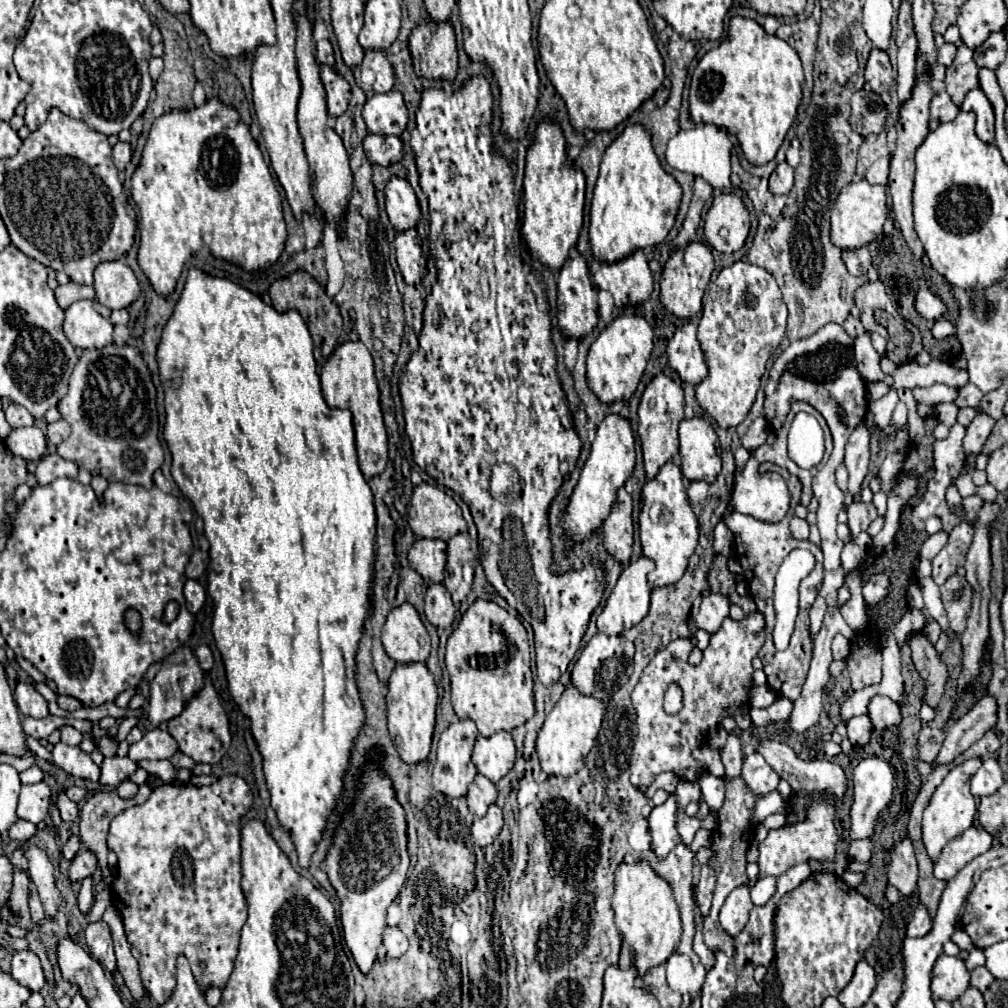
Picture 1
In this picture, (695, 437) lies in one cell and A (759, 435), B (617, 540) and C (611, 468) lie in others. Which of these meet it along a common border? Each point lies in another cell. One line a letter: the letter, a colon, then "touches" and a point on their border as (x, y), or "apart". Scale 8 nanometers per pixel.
A: apart
B: apart
C: apart

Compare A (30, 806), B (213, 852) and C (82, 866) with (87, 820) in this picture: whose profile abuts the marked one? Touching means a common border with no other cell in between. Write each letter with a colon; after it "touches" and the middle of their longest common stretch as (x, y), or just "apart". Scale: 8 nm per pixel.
A: apart
B: touches (119, 813)
C: touches (93, 853)

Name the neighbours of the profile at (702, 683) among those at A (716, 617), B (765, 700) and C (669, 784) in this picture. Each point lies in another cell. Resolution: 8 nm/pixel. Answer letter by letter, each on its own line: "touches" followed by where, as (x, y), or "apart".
A: touches (720, 625)
B: touches (749, 696)
C: touches (665, 772)

